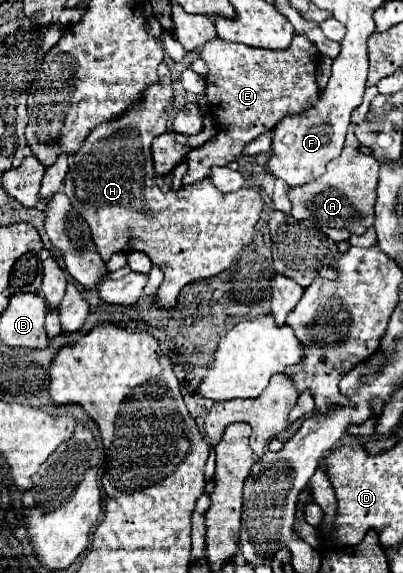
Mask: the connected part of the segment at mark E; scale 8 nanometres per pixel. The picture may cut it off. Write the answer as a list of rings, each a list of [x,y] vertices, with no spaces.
[[[295,35],[291,47],[285,51],[253,49],[241,43],[213,39],[205,43],[199,55],[209,65],[209,113],[217,119],[219,133],[187,155],[189,167],[183,185],[193,185],[199,179],[205,179],[213,167],[229,165],[241,155],[241,149],[247,143],[271,131],[281,117],[287,113],[299,113],[319,99],[315,73],[321,57],[307,37]]]

